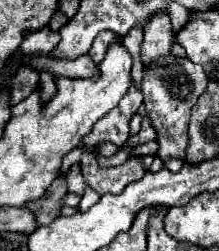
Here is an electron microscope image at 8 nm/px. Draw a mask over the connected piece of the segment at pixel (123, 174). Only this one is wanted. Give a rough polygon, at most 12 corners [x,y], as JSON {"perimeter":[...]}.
{"perimeter":[[93,152],[79,164],[85,184],[101,196],[121,194],[146,172],[139,156],[120,166],[97,164]]}

